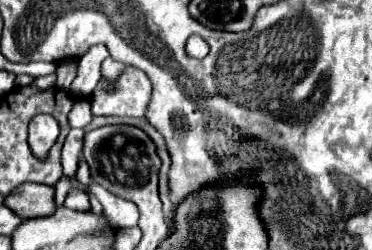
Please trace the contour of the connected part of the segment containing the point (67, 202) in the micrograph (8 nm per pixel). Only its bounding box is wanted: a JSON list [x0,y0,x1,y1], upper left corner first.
[64,189,90,211]

